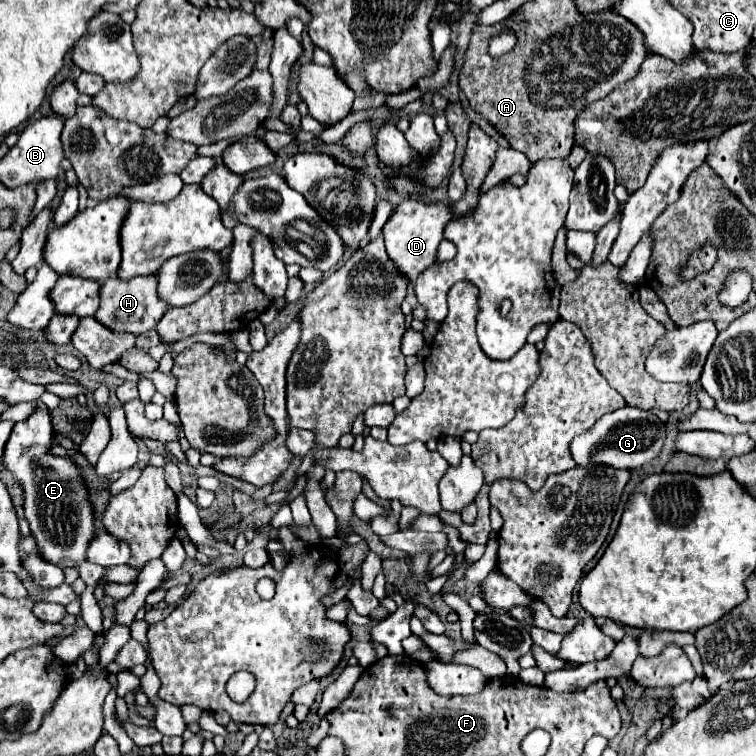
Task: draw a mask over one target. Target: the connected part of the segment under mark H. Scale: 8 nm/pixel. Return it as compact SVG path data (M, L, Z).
M155 274L137 276L131 280L119 280L115 276L115 278L109 278L107 282L103 282L99 292L101 292L101 306L95 314L95 318L101 320L101 324L109 326L115 332L143 334L143 332L155 328L157 322L161 320L161 316L169 308L169 304L165 300L161 300L157 294L157 276Z

